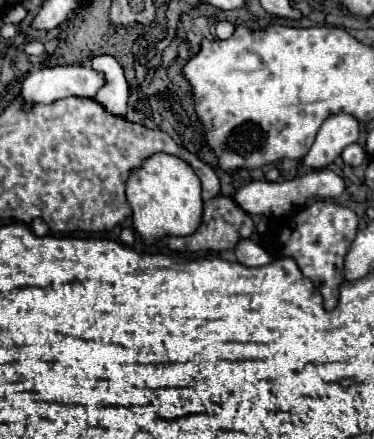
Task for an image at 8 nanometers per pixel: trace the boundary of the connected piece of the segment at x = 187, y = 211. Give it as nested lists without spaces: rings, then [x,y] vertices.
[[[153,154],[139,170],[131,172],[127,202],[133,210],[133,228],[145,244],[155,244],[165,236],[189,236],[199,228],[203,218],[201,182],[187,162],[171,154]]]

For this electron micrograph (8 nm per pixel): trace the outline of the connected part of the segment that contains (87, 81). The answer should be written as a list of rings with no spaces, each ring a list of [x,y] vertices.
[[[83,64],[39,68],[33,70],[21,82],[21,96],[27,102],[43,102],[43,104],[51,104],[55,100],[69,96],[95,98],[103,82],[105,82],[103,74]]]

